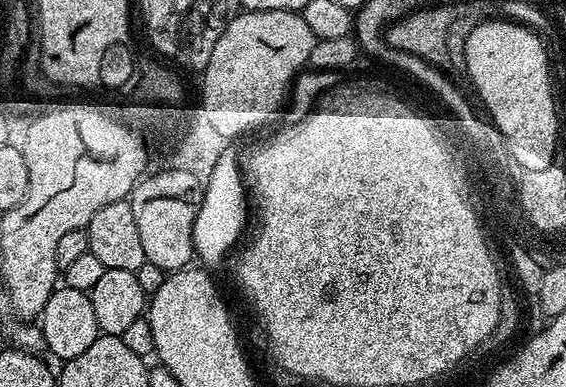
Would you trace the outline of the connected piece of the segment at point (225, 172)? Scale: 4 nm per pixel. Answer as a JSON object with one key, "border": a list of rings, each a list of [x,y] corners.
{"border":[[[233,145],[225,146],[213,172],[205,180],[201,209],[193,225],[193,245],[198,262],[209,271],[220,267],[227,251],[240,237],[243,223],[247,219],[249,203],[240,157]]]}

